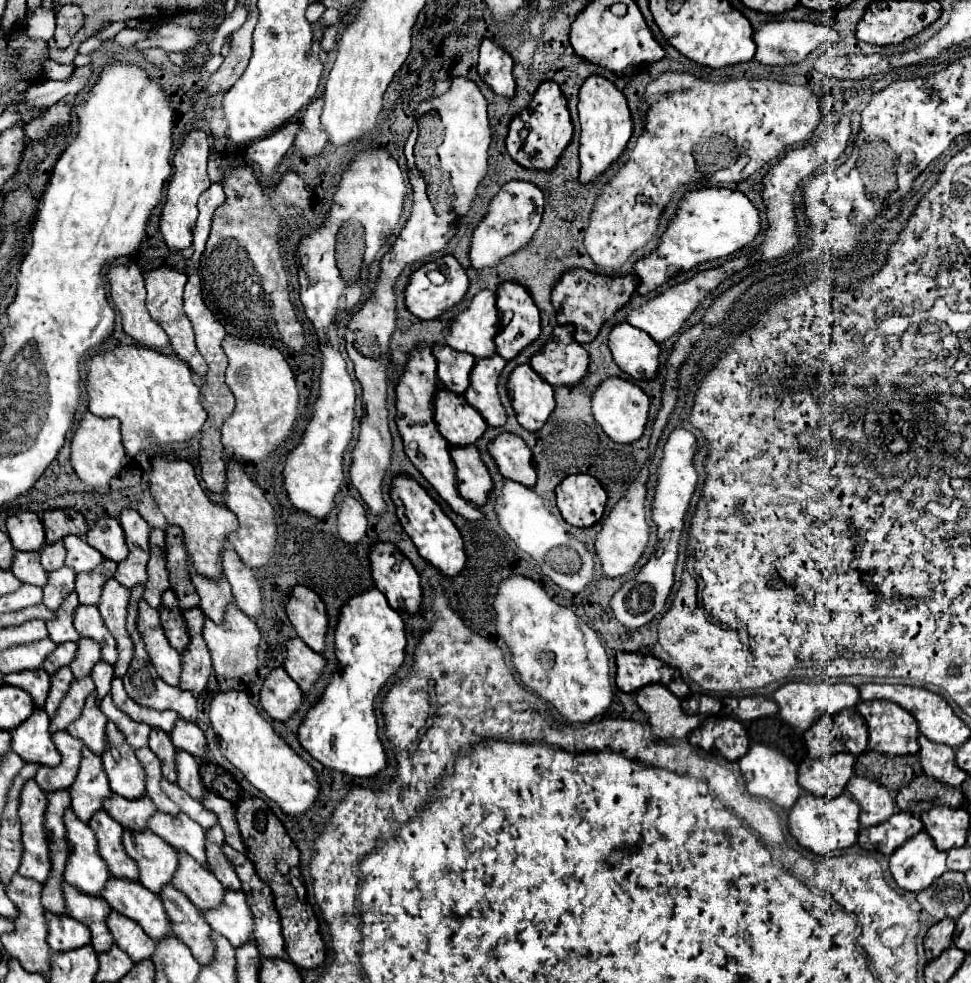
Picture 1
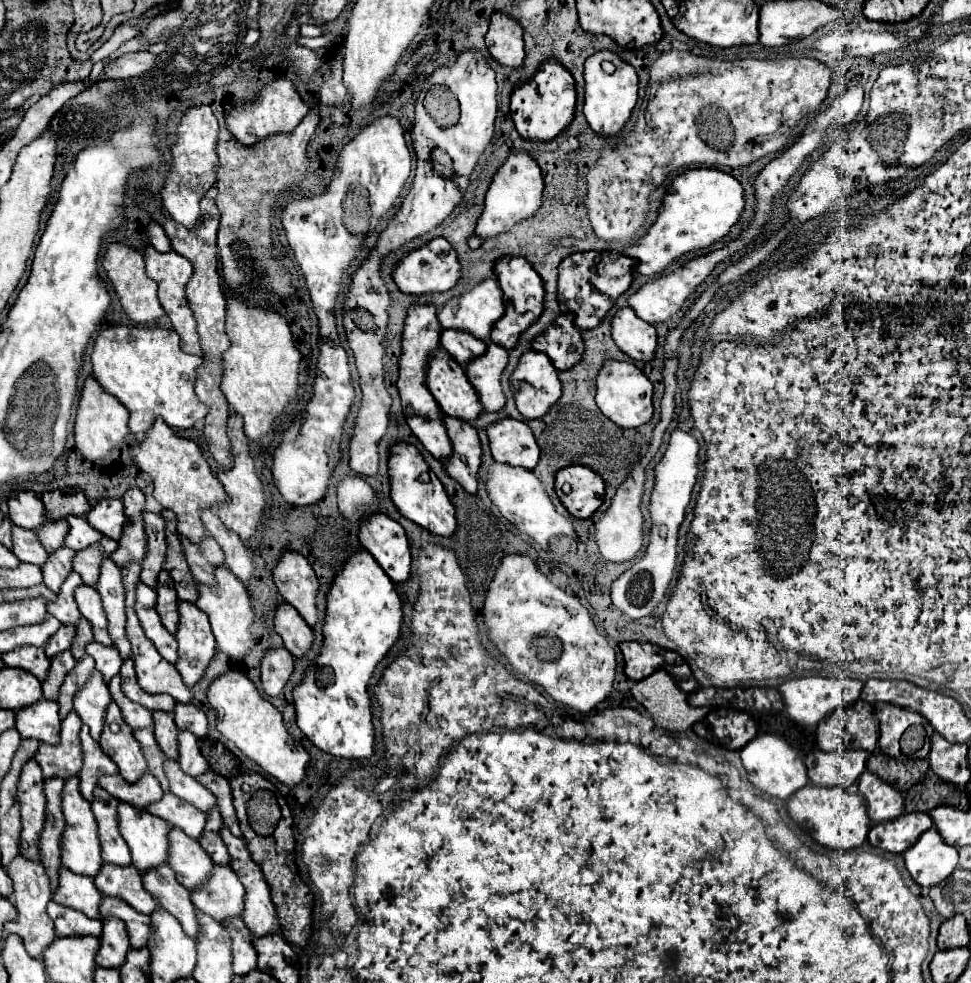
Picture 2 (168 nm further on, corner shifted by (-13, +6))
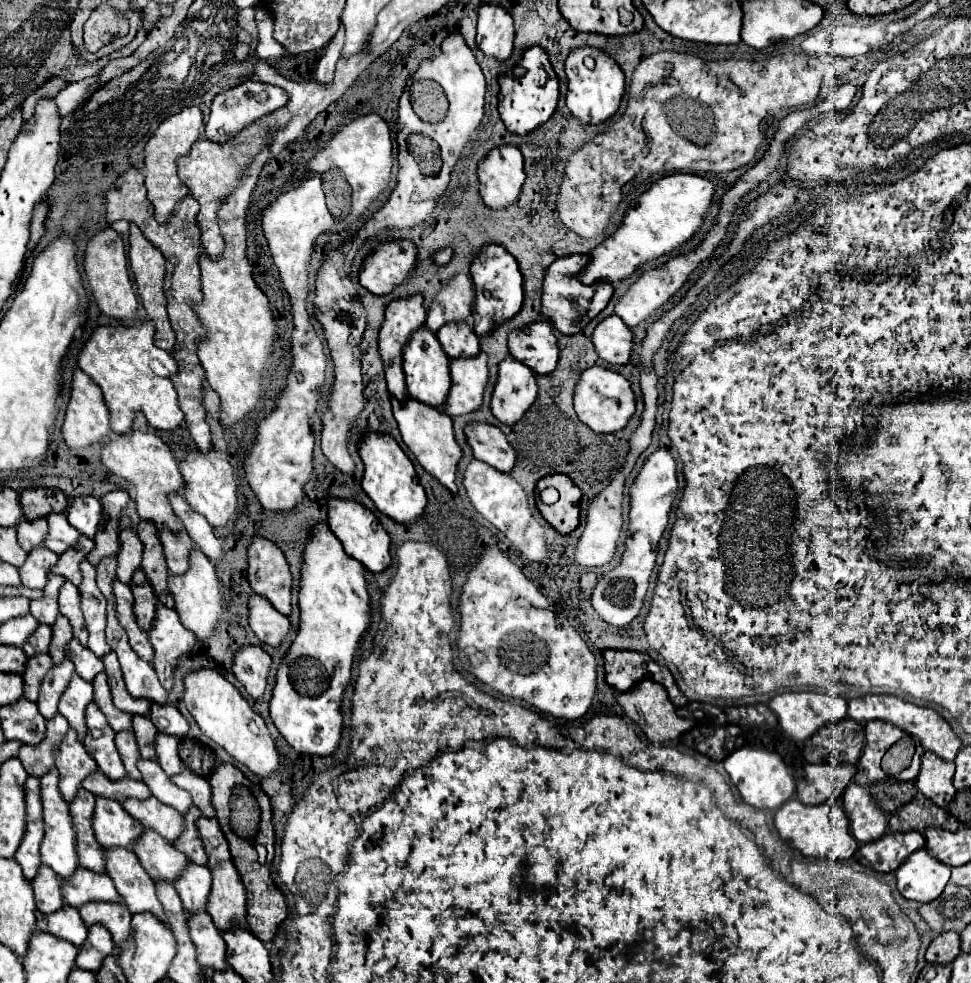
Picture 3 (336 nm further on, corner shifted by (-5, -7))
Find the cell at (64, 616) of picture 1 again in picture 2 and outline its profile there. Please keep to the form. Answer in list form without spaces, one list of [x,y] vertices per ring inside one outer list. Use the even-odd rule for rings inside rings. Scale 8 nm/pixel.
[[[70,571],[70,575],[66,577],[66,581],[60,587],[56,601],[46,603],[46,611],[50,611],[50,615],[54,615],[60,623],[76,625],[80,619],[80,611],[74,601],[74,587],[78,587],[78,585],[82,585],[80,575],[76,571]]]

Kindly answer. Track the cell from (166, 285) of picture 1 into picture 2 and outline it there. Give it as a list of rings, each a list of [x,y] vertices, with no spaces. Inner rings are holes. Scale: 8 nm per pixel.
[[[148,245],[146,251],[144,251],[144,263],[146,263],[146,275],[158,283],[158,299],[160,299],[166,315],[170,317],[170,321],[174,325],[174,331],[180,335],[180,347],[186,353],[202,355],[202,349],[200,349],[200,343],[198,343],[194,315],[192,315],[192,311],[190,311],[188,303],[186,303],[186,295],[184,295],[184,287],[186,287],[190,275],[194,273],[192,263],[188,259],[184,259],[182,255],[178,255],[176,251],[158,253],[152,245]]]

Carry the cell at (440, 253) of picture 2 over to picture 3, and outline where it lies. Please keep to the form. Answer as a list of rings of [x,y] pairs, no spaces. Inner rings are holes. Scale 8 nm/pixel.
[[[386,242],[366,258],[360,284],[378,296],[390,294],[402,282],[408,282],[418,266],[418,248],[414,242]]]

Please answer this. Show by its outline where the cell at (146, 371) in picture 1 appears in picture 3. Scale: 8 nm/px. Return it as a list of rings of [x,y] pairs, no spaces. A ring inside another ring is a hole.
[[[152,322],[98,326],[78,356],[78,368],[100,386],[110,410],[110,426],[116,434],[128,436],[132,432],[136,410],[140,410],[156,430],[176,430],[184,422],[176,400],[178,394],[170,380],[170,376],[178,372],[178,364],[172,354],[154,346]]]

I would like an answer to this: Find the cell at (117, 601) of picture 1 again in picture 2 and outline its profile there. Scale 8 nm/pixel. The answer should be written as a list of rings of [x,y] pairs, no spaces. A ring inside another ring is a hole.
[[[108,557],[102,559],[96,591],[102,597],[102,607],[108,617],[108,635],[114,641],[116,649],[120,651],[122,659],[126,659],[132,655],[132,651],[130,651],[130,641],[124,635],[124,623],[126,623],[124,585],[122,585],[122,577],[120,577],[120,567],[116,563],[112,563],[112,559],[108,559]]]

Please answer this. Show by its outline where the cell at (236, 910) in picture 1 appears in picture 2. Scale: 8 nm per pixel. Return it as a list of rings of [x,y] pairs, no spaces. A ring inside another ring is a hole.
[[[214,865],[208,881],[198,889],[192,889],[190,899],[196,909],[216,921],[224,921],[230,915],[242,913],[244,887],[238,883],[238,877],[234,877],[234,871],[228,865]]]

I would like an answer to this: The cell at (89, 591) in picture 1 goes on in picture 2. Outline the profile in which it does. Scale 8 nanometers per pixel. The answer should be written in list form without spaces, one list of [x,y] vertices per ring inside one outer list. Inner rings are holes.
[[[102,537],[98,543],[82,549],[82,551],[76,551],[76,555],[72,559],[72,569],[76,573],[80,573],[80,577],[82,577],[82,581],[86,585],[94,587],[94,583],[98,581],[100,561],[102,561],[102,557],[110,555],[114,547],[116,547],[116,541],[114,539]]]

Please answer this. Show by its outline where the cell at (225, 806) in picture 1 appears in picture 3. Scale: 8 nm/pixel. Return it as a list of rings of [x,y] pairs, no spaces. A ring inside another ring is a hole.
[[[186,770],[186,772],[182,772],[182,776],[174,776],[172,782],[192,794],[194,804],[200,808],[200,812],[204,816],[216,818],[216,812],[214,812],[214,806],[212,806],[212,800],[210,800],[210,784],[208,784],[208,780],[204,780],[202,776]]]

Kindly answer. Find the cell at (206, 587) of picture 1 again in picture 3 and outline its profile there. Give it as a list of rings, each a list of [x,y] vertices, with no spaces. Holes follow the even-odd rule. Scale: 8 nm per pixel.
[[[170,530],[160,532],[160,542],[164,546],[166,564],[172,576],[182,576],[190,568],[190,552],[194,548],[194,542],[190,540],[186,530],[180,530],[178,534],[172,534]]]

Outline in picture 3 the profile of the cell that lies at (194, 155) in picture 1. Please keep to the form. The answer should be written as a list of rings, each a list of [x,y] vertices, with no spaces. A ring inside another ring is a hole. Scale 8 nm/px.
[[[192,106],[192,108],[184,108],[178,114],[166,118],[158,126],[158,130],[150,136],[150,140],[146,144],[146,160],[144,160],[144,164],[146,164],[146,188],[148,188],[148,200],[156,208],[158,224],[168,224],[178,202],[190,194],[186,184],[182,184],[178,178],[176,160],[186,156],[186,152],[190,152],[192,144],[202,136],[202,130],[204,130],[202,112],[200,112],[200,108]]]

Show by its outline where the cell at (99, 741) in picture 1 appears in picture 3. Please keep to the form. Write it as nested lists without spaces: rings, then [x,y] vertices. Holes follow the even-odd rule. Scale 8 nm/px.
[[[74,674],[70,686],[66,688],[66,692],[60,698],[58,712],[78,732],[80,742],[86,736],[86,706],[90,702],[92,702],[92,684],[82,680],[78,674]]]

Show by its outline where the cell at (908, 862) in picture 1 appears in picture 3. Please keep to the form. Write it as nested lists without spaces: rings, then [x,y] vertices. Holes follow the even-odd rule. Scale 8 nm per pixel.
[[[926,848],[914,852],[896,870],[898,892],[916,902],[930,902],[938,898],[950,880],[950,866],[934,860]]]

